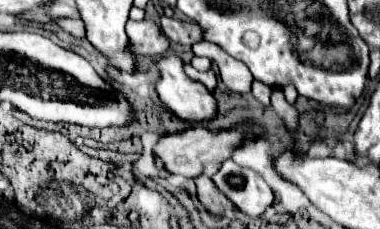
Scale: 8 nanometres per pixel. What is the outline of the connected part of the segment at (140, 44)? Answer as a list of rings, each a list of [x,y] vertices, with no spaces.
[[[128,20],[126,24],[126,32],[128,32],[128,38],[130,38],[130,47],[132,48],[132,52],[136,56],[136,60],[138,61],[138,56],[162,56],[164,52],[168,52],[168,46],[170,46],[170,40],[162,34],[162,30],[160,27],[149,20],[142,20],[138,22],[134,22],[134,20]]]

